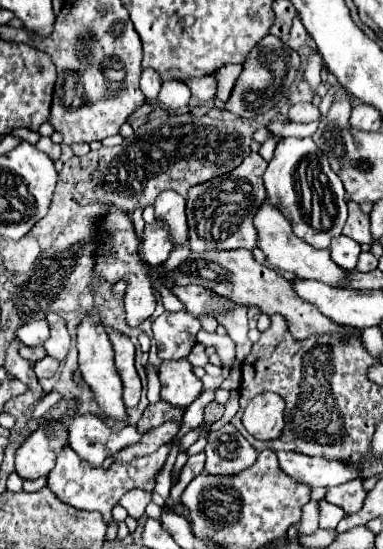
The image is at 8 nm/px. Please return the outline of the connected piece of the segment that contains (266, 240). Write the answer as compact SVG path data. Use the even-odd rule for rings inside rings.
M267 201L263 203L263 207L255 215L255 227L259 231L259 249L267 255L269 265L283 269L283 271L291 271L291 273L295 273L297 277L303 277L303 279L323 281L323 283L327 283L335 289L341 289L341 285L347 283L347 275L351 275L351 271L343 271L343 267L339 267L329 257L329 249L311 247L309 243L303 243L303 239L295 237L291 223L275 207L271 207Z

